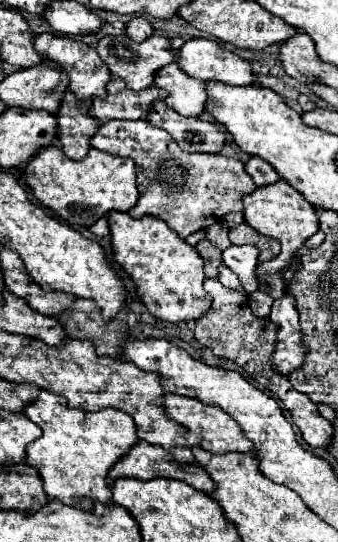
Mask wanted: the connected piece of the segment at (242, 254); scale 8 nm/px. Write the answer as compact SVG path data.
M231 245L223 251L223 263L239 277L239 281L241 281L241 285L247 293L253 293L253 291L259 289L259 281L257 281L257 275L255 275L255 253L259 255L255 245Z

